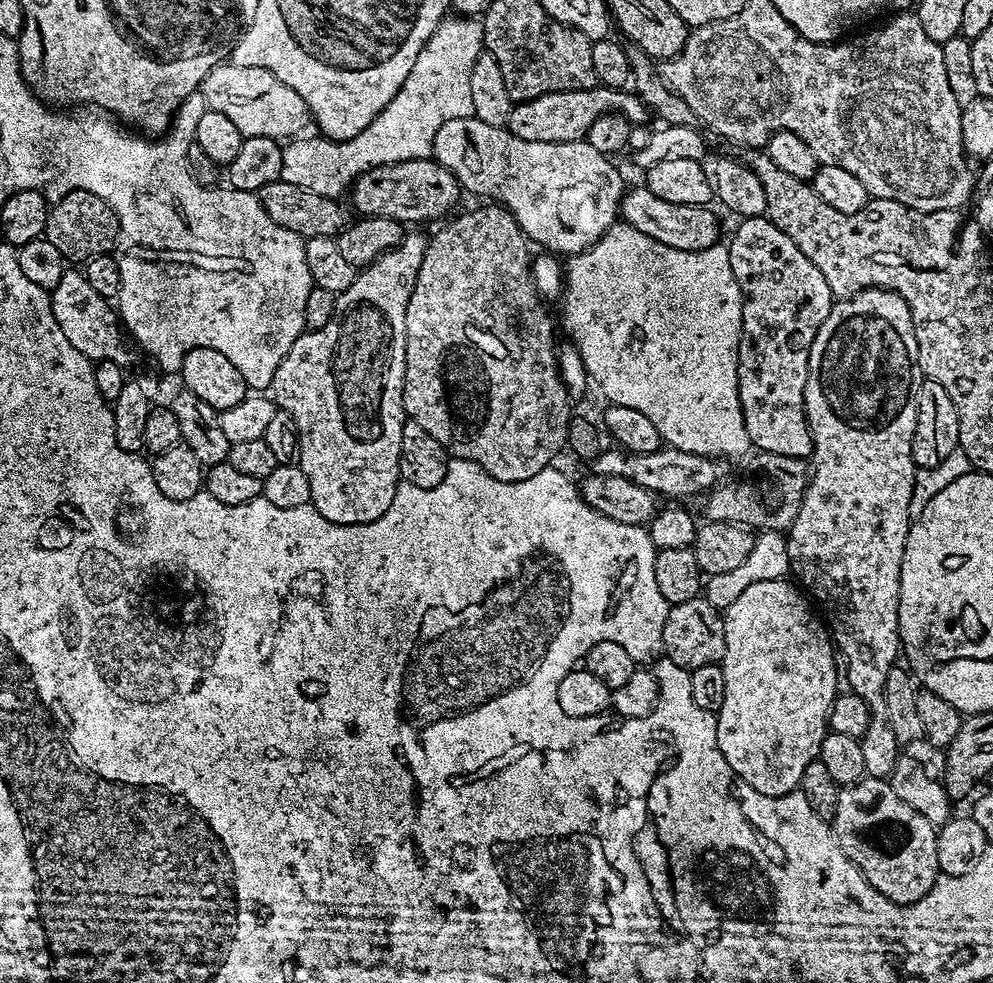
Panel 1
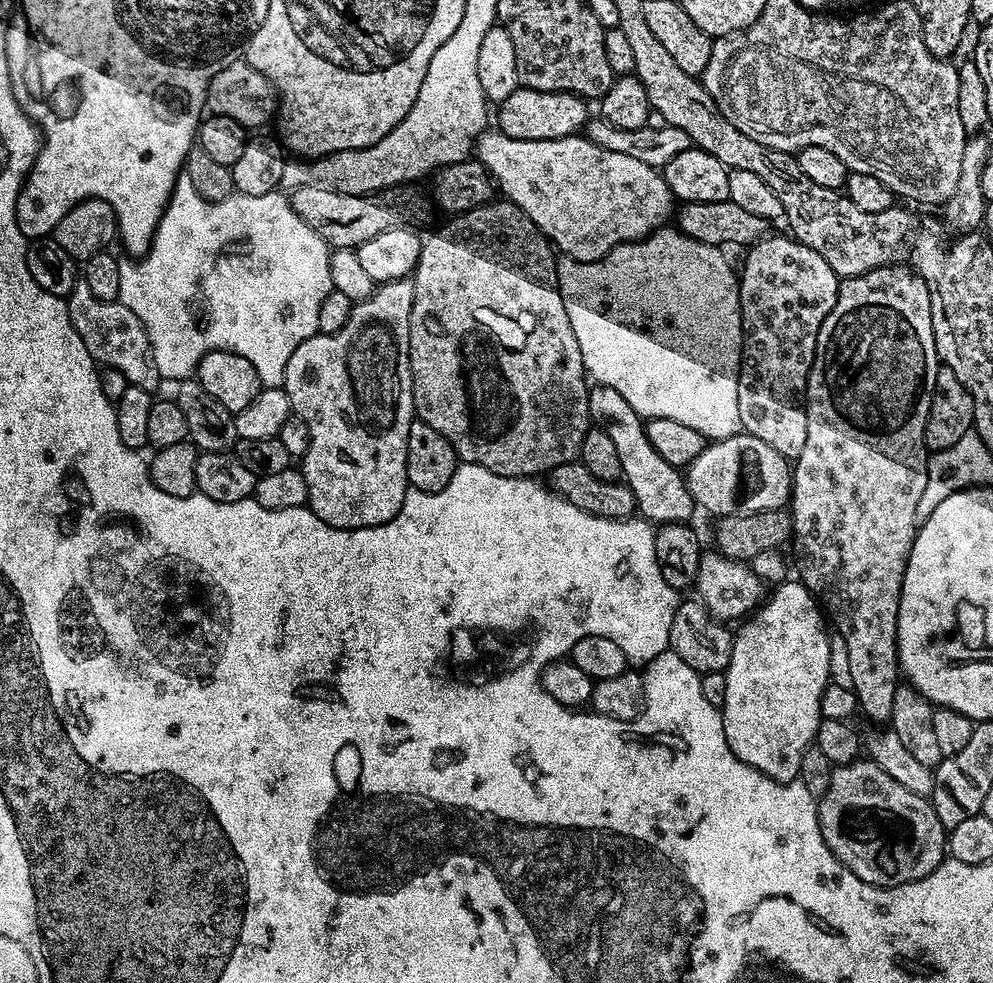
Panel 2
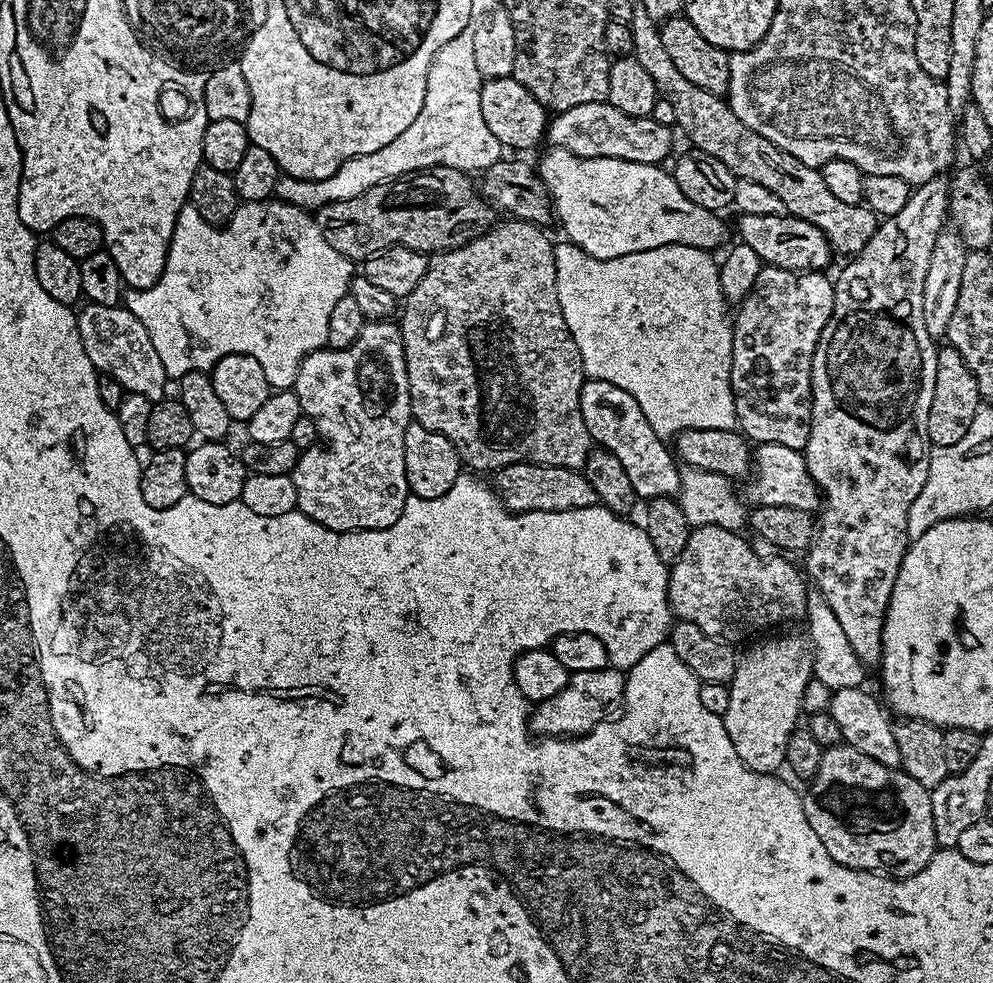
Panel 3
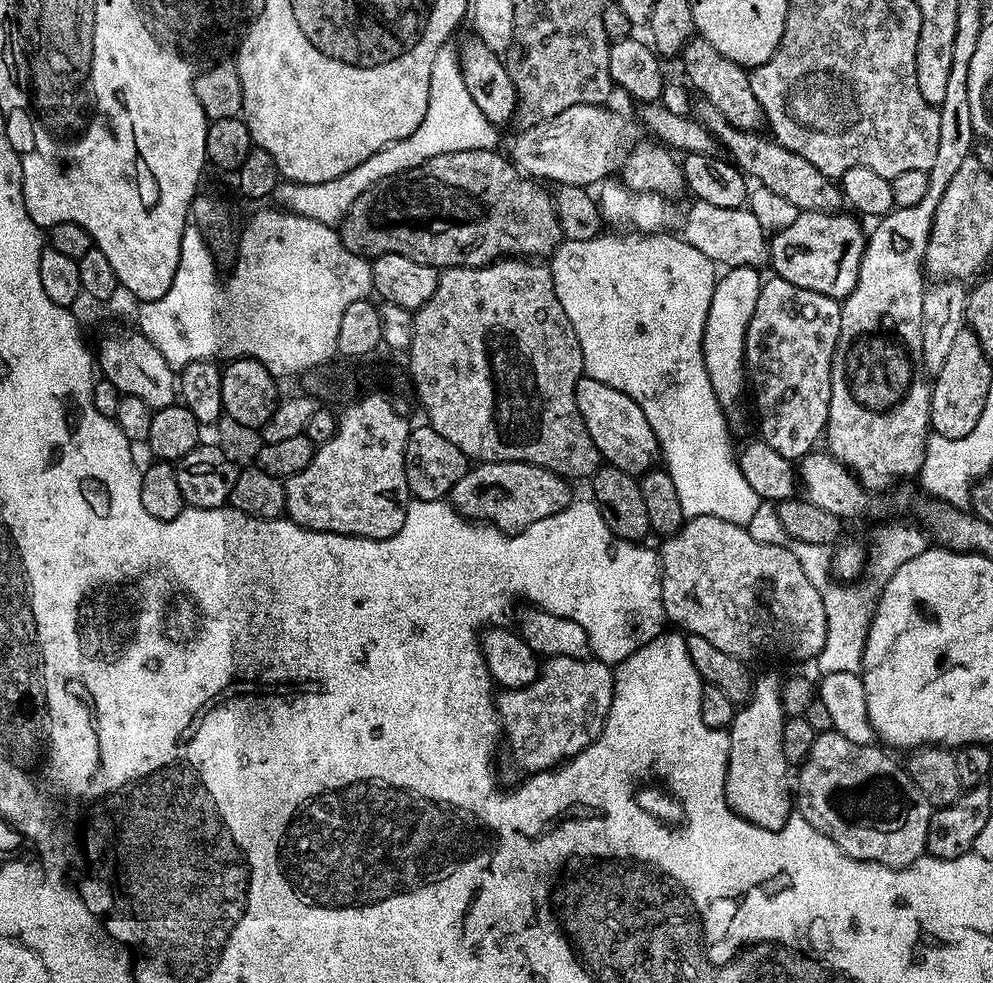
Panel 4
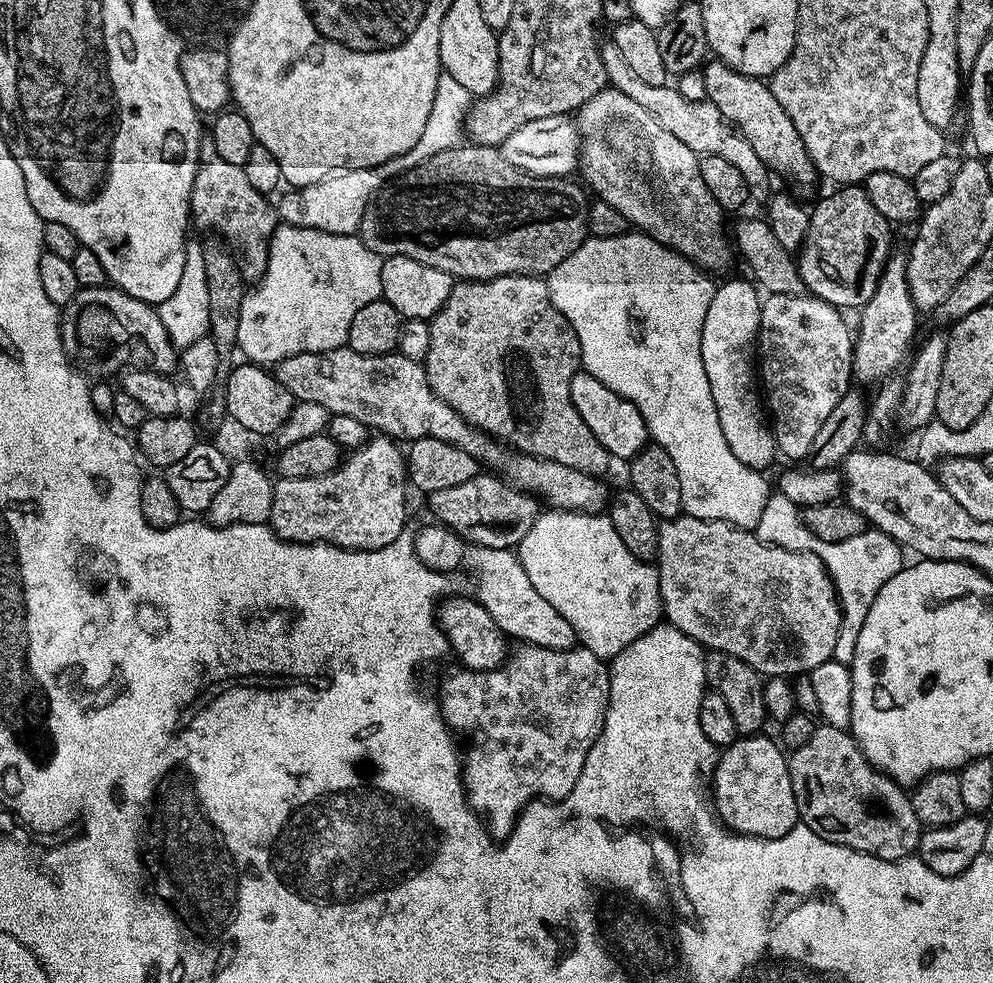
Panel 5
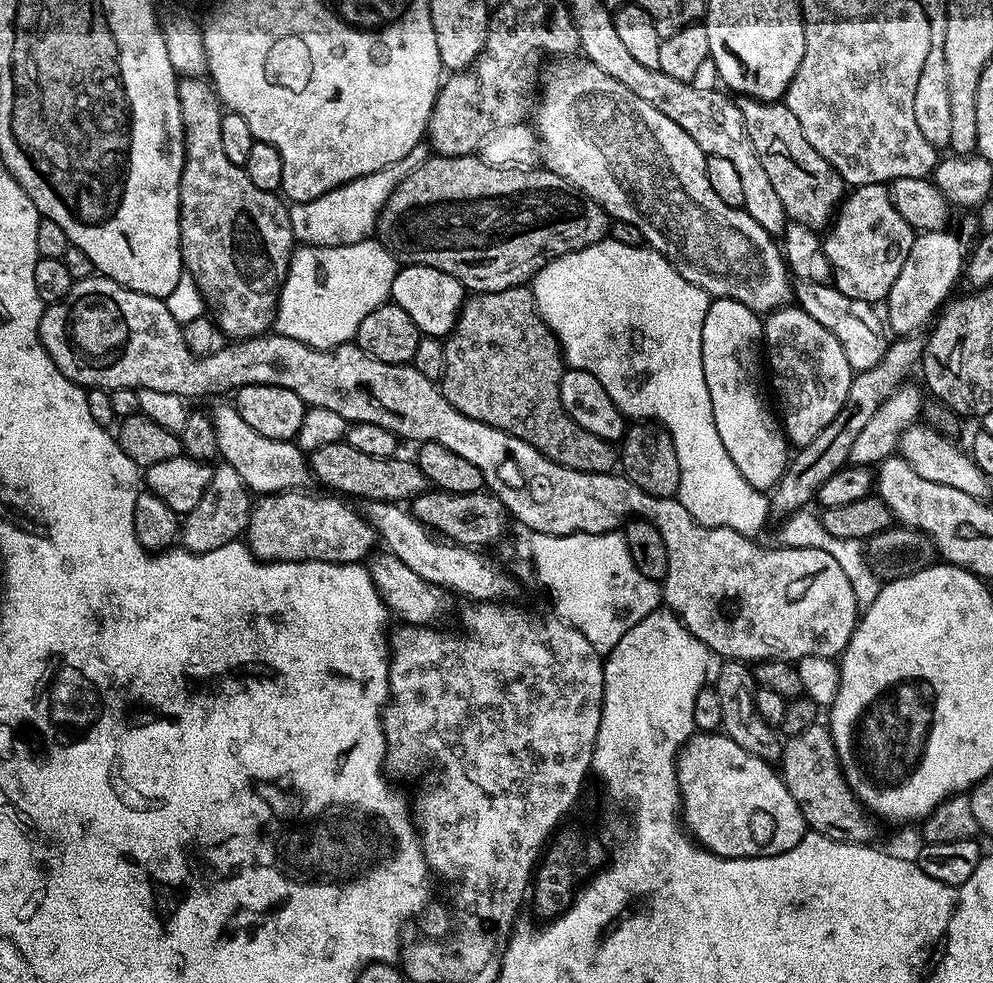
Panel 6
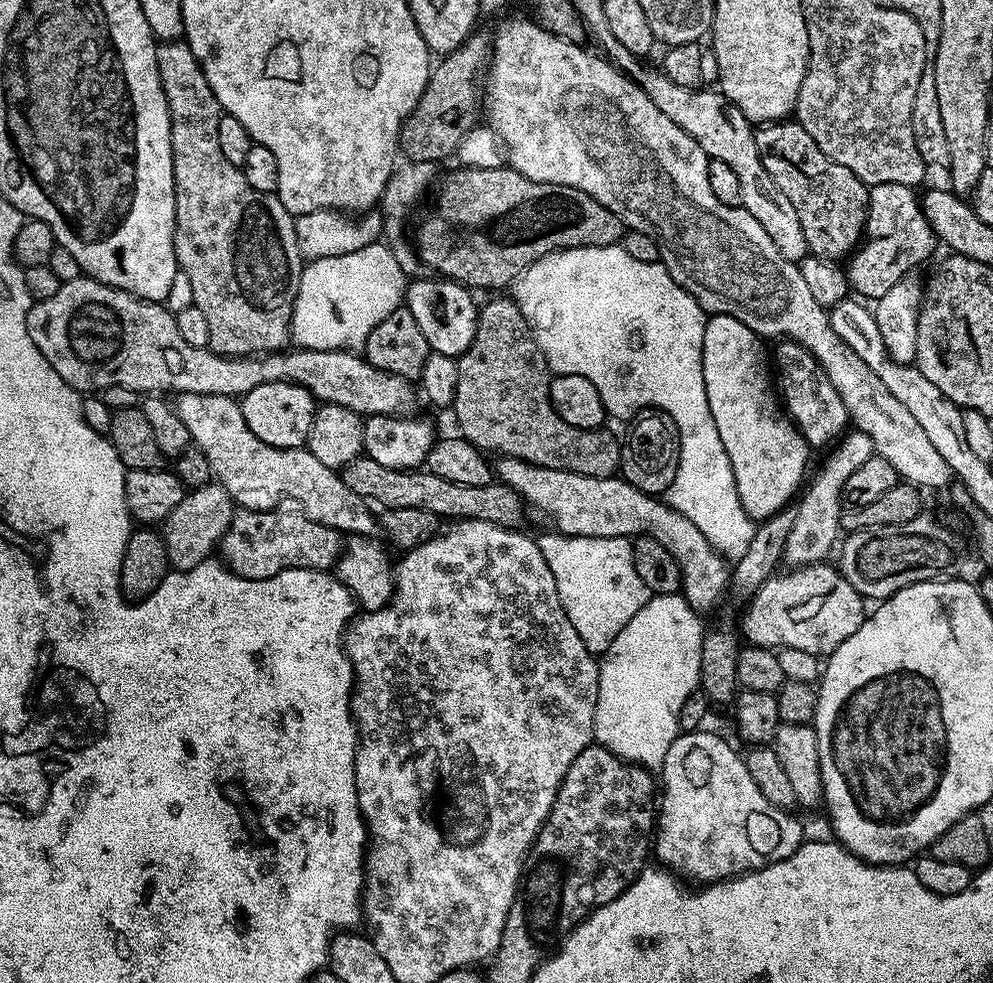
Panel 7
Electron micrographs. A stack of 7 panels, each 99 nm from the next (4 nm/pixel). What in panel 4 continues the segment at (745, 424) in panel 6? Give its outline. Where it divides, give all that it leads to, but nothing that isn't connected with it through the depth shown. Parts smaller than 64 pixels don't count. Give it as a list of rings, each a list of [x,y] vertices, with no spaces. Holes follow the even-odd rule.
[[[742,265],[727,269],[717,279],[714,286],[714,298],[710,298],[710,314],[706,318],[704,331],[704,361],[706,374],[710,378],[710,386],[714,386],[714,394],[718,398],[720,407],[724,409],[727,419],[735,422],[739,418],[740,399],[746,396],[746,373],[744,370],[744,347],[746,346],[746,330],[750,326],[750,318],[754,318],[754,306],[758,303],[758,294],[762,283],[759,267]]]

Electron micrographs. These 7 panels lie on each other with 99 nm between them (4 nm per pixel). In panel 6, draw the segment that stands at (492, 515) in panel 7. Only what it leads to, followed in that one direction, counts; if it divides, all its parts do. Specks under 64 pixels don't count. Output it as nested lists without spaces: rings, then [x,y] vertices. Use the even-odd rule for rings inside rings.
[[[339,440],[330,442],[330,446],[318,446],[318,450],[310,453],[311,475],[328,487],[325,489],[348,498],[361,496],[364,502],[411,502],[418,494],[429,491],[430,485],[415,459],[400,459],[390,456],[370,458],[370,454],[362,454],[362,450],[354,450],[354,446]]]

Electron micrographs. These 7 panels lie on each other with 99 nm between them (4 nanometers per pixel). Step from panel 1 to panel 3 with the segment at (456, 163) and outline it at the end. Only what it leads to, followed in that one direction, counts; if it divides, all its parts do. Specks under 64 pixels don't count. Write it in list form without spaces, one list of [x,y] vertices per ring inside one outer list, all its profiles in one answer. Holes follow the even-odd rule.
[[[554,147],[547,151],[536,169],[549,192],[555,223],[560,223],[561,230],[568,235],[565,236],[567,243],[578,246],[586,254],[609,260],[638,254],[642,250],[658,250],[658,246],[671,244],[716,250],[719,244],[729,243],[728,228],[719,220],[721,217],[686,198],[673,173],[665,167],[616,158],[582,159],[568,150]]]

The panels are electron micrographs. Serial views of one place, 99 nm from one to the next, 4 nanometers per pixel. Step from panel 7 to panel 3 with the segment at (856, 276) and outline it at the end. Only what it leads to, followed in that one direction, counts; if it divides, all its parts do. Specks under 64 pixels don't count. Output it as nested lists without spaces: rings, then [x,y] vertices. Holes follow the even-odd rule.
[[[743,214],[736,228],[740,231],[739,243],[750,246],[754,254],[765,264],[774,268],[785,268],[791,272],[819,272],[827,269],[828,259],[834,256],[822,230],[797,216],[774,216],[770,214]]]

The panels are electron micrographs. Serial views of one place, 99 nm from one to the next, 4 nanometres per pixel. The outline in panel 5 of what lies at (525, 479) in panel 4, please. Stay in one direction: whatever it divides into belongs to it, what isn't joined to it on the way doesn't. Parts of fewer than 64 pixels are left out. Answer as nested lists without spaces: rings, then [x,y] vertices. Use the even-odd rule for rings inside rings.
[[[478,474],[462,486],[427,493],[428,508],[435,519],[465,542],[491,548],[515,549],[526,538],[530,526],[538,523],[542,504],[533,493],[515,488],[496,474]]]

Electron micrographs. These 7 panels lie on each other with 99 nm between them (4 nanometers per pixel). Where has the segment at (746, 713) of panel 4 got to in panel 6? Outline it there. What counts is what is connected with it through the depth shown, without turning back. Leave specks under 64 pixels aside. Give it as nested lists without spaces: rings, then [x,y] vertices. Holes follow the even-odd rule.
[[[697,731],[676,756],[676,781],[680,791],[680,815],[689,836],[699,847],[719,856],[777,856],[790,851],[806,835],[798,802],[786,790],[784,777],[769,761],[746,754],[738,742],[716,732]]]

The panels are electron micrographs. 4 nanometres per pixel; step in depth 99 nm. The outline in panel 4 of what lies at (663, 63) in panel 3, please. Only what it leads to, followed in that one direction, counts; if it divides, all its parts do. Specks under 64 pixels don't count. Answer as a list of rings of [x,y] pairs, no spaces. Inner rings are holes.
[[[700,98],[695,101],[694,116],[721,145],[724,143],[725,150],[732,155],[728,155],[731,163],[745,177],[756,179],[757,185],[774,190],[774,194],[786,198],[786,202],[794,202],[794,206],[800,212],[836,212],[839,209],[839,204],[842,204],[839,187],[829,177],[823,176],[813,164],[806,162],[806,158],[786,150],[767,135],[759,136],[759,131],[735,128],[730,122],[726,122],[724,115],[714,110],[714,106],[710,106],[706,99]]]

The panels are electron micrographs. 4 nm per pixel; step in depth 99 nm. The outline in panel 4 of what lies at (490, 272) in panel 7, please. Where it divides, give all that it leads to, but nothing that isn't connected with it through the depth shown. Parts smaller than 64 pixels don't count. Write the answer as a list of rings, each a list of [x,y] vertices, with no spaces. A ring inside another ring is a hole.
[[[462,150],[454,154],[438,154],[410,170],[379,180],[370,190],[366,190],[348,208],[348,213],[338,225],[340,240],[354,254],[365,258],[381,256],[383,252],[402,254],[406,258],[414,258],[414,262],[422,262],[426,266],[443,270],[446,268],[481,268],[496,260],[505,258],[548,258],[562,243],[559,216],[556,213],[556,201],[551,191],[547,192],[535,179],[525,178],[518,174],[518,169],[507,155],[499,156],[496,150]]]

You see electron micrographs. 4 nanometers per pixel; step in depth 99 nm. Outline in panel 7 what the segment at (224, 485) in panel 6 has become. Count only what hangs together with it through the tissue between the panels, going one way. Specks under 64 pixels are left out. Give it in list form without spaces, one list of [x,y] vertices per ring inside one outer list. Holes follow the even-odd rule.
[[[209,482],[200,488],[185,491],[184,500],[178,502],[178,506],[174,506],[168,516],[162,521],[162,543],[169,565],[175,571],[189,572],[194,566],[205,563],[209,559],[208,554],[211,550],[213,552],[217,545],[219,545],[224,532],[228,529],[232,521],[233,511],[234,503],[220,483]]]

